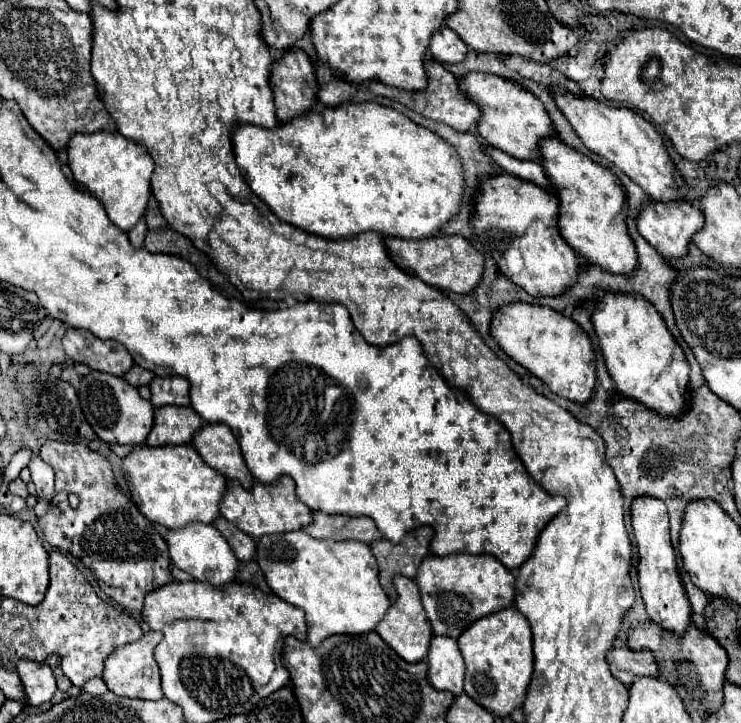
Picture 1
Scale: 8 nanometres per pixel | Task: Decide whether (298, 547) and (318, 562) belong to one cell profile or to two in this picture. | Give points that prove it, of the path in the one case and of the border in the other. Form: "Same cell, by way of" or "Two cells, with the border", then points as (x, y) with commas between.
Same cell, by way of (310, 548)

